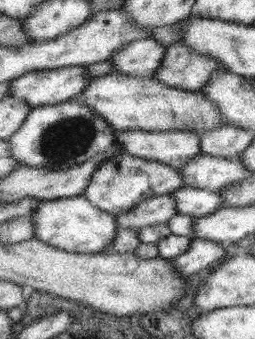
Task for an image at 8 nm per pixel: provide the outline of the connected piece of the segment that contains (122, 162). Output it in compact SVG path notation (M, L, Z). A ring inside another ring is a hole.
M122 153L120 156L113 155L111 159L103 161L89 182L84 194L85 197L95 207L108 211L114 216L131 211L137 203L141 203L151 196L171 194L186 187L183 176L176 168L160 161L143 159L127 153Z

